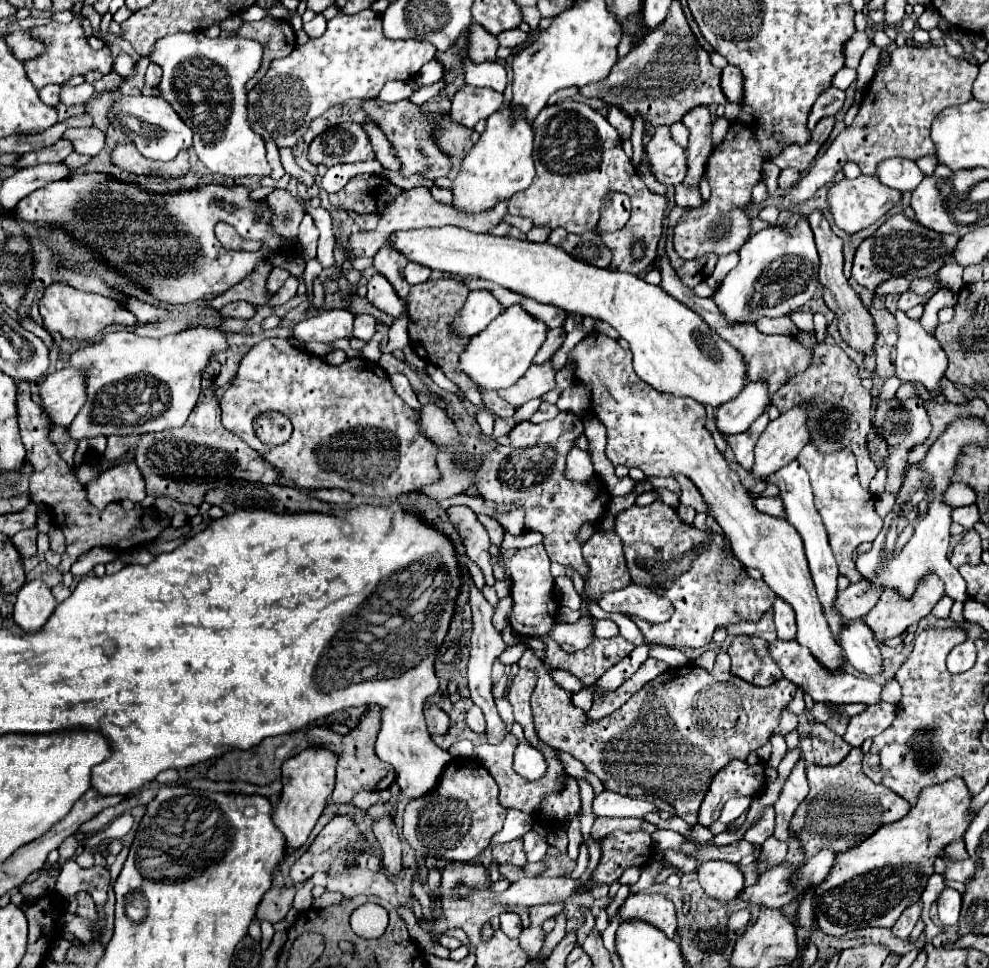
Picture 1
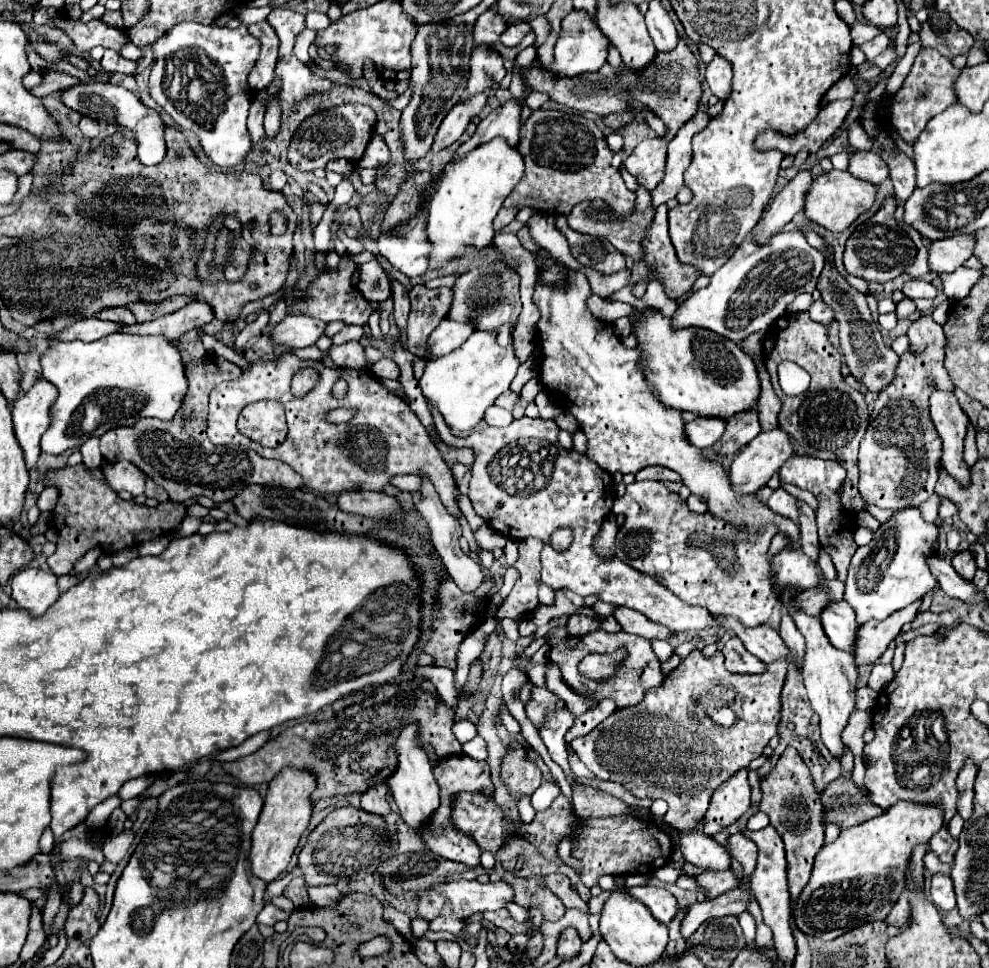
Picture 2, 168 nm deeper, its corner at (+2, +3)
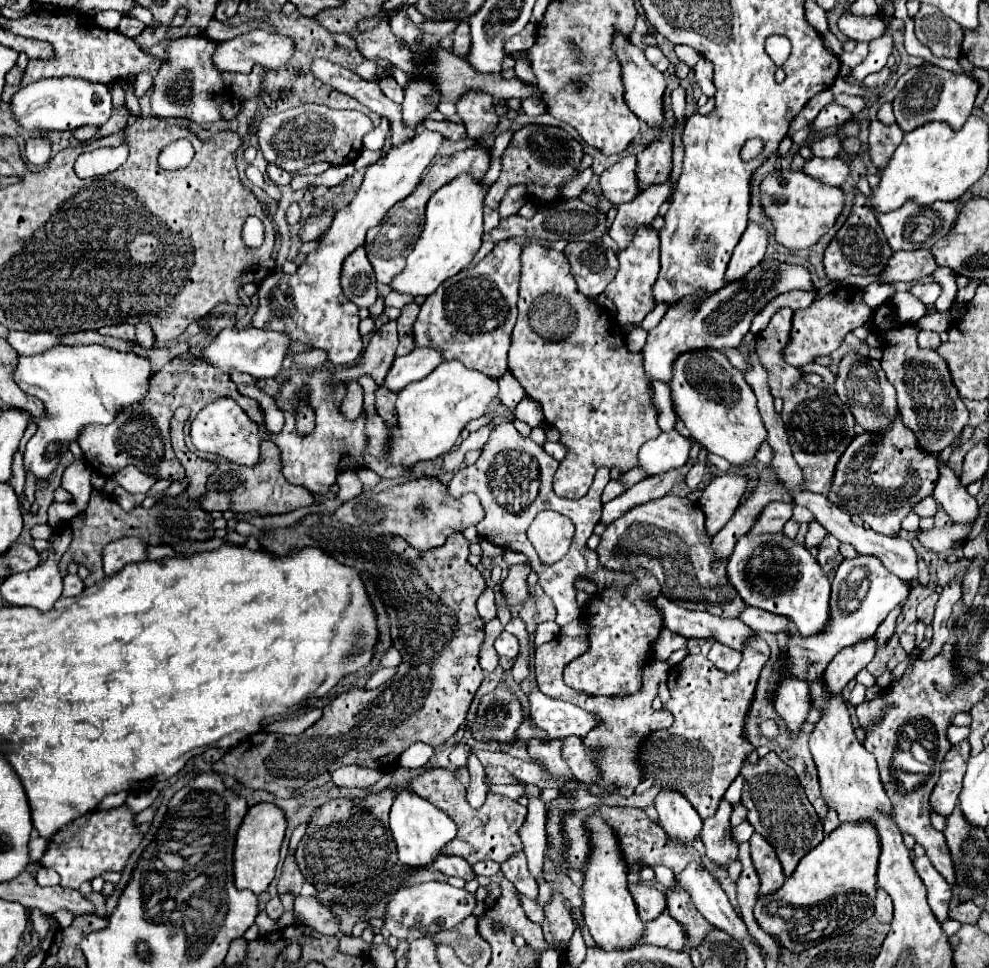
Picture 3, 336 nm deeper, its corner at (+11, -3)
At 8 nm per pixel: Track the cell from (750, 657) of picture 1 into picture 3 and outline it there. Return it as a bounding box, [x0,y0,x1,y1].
[707,642,741,672]

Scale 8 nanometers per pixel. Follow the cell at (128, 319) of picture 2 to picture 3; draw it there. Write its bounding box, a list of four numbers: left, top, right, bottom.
[99,324,135,340]

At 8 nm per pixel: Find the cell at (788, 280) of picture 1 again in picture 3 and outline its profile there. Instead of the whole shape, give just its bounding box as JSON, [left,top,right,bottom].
[643,264,815,382]

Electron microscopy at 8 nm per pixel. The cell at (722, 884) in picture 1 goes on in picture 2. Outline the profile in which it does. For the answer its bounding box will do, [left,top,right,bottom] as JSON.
[678,820,730,872]

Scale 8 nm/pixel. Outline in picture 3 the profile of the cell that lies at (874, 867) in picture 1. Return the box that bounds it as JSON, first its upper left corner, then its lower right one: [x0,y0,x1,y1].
[755,822,881,952]

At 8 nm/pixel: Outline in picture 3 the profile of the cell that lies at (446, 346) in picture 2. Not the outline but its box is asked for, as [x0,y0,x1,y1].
[385,348,443,392]

